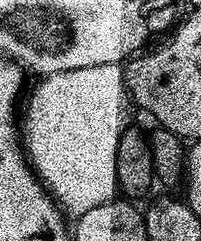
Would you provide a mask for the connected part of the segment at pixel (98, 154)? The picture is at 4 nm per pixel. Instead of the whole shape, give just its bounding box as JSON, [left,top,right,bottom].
[21,63,129,220]

